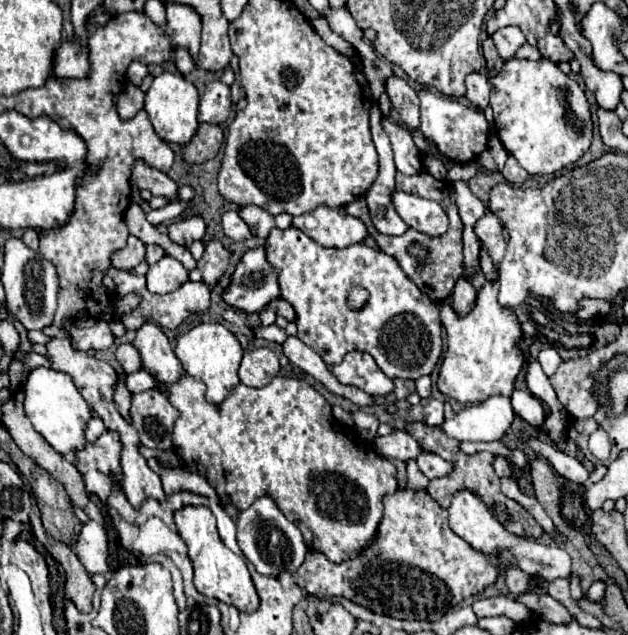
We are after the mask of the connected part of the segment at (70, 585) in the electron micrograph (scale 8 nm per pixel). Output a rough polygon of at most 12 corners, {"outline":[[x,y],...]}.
{"outline":[[40,511],[29,520],[40,544],[64,568],[64,594],[80,612],[92,610],[94,588],[78,556],[46,534]]}

